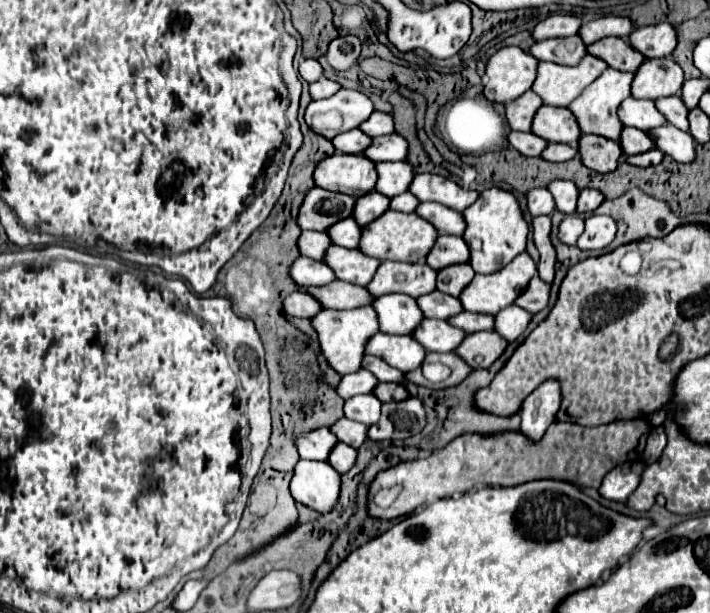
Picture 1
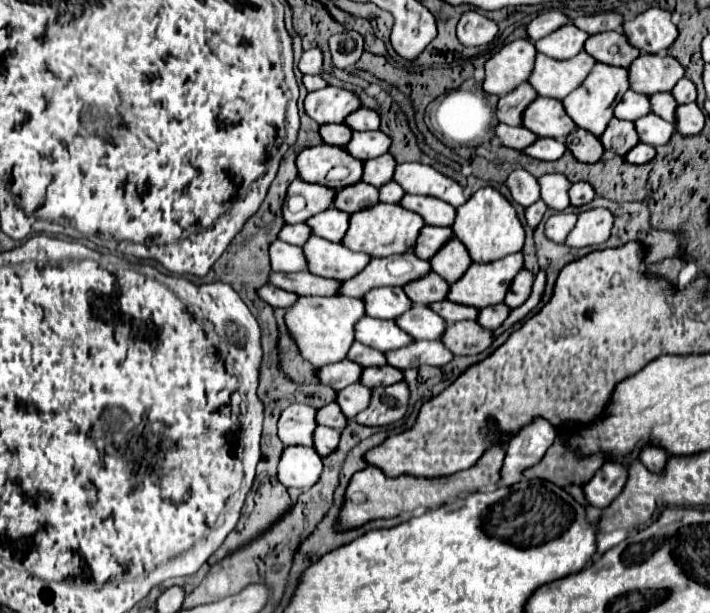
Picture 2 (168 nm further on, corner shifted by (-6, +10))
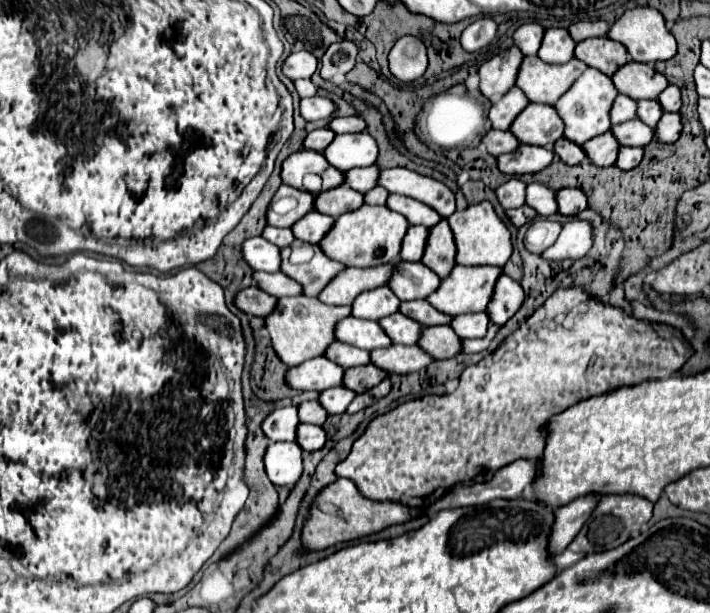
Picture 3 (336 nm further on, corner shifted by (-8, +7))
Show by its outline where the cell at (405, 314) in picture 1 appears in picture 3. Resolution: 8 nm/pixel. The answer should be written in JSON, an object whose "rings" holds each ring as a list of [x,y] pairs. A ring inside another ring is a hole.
{"rings":[[[377,287],[371,291],[361,293],[355,301],[353,301],[353,317],[359,319],[371,319],[371,321],[379,321],[383,319],[383,315],[375,315],[375,313],[397,313],[399,311],[399,297],[387,287]]]}

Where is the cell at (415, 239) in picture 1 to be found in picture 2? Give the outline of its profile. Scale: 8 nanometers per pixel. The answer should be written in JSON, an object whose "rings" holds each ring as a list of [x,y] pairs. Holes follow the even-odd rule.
{"rings":[[[379,202],[371,208],[365,208],[363,212],[355,212],[349,216],[349,228],[347,228],[341,244],[355,252],[367,252],[371,258],[405,254],[415,246],[417,232],[421,232],[423,226],[425,226],[425,222],[415,212],[409,212],[409,210],[401,208],[399,204]]]}

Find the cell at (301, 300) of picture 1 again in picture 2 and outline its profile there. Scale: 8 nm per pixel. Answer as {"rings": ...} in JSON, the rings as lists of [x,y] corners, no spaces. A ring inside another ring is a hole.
{"rings":[[[265,284],[257,290],[257,296],[273,306],[273,308],[289,308],[289,304],[293,304],[293,300],[297,300],[297,294],[291,294],[291,292],[285,292],[285,290],[279,290],[279,288],[273,288],[271,284]]]}

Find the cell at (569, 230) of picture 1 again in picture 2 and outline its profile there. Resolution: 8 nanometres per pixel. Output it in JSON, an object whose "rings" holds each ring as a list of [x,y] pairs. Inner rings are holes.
{"rings":[[[557,212],[553,214],[547,222],[545,222],[545,238],[549,238],[551,242],[565,242],[565,236],[569,234],[569,228],[573,228],[577,220],[575,212]]]}

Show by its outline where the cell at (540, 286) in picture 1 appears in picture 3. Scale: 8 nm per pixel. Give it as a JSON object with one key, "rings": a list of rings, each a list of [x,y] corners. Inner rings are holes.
{"rings":[[[501,275],[497,279],[491,303],[487,307],[491,323],[505,325],[519,311],[523,301],[525,301],[525,291],[523,291],[521,283],[511,279],[509,275]]]}

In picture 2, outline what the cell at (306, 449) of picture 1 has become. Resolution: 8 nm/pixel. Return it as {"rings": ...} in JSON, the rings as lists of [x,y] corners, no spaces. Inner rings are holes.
{"rings":[[[291,404],[279,416],[277,436],[285,446],[293,446],[293,444],[313,446],[315,426],[317,426],[315,408],[307,404]]]}

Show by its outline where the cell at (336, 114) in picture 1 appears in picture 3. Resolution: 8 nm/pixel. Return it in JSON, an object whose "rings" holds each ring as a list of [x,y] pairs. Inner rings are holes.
{"rings":[[[309,97],[301,99],[301,115],[307,121],[317,121],[317,119],[329,119],[337,111],[337,105],[329,97]]]}

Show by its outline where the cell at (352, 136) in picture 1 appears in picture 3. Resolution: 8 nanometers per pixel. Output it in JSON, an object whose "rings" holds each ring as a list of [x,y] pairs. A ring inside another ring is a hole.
{"rings":[[[329,127],[323,129],[315,129],[305,137],[305,147],[313,149],[313,151],[323,151],[323,147],[327,147],[331,143],[331,139],[335,139],[335,133]]]}

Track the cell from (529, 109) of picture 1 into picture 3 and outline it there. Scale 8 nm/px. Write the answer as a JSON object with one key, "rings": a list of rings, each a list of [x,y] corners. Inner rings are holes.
{"rings":[[[513,87],[507,95],[503,95],[501,101],[497,101],[491,109],[489,109],[489,121],[493,125],[493,129],[509,129],[511,123],[517,119],[519,111],[523,111],[529,105],[527,95],[523,95],[523,91],[519,87]]]}

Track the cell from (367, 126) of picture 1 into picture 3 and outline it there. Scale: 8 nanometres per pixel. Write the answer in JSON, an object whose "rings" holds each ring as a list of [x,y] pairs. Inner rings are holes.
{"rings":[[[359,115],[337,117],[329,123],[329,129],[333,129],[335,133],[359,133],[359,131],[367,129],[367,123]]]}

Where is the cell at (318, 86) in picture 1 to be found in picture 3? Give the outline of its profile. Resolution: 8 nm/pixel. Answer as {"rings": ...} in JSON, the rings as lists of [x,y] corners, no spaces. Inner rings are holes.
{"rings":[[[299,79],[299,81],[295,81],[295,87],[297,87],[301,97],[311,97],[317,93],[317,87],[313,85],[311,79]]]}

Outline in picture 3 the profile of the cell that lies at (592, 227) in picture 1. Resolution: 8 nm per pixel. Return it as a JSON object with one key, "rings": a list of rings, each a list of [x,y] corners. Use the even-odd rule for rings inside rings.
{"rings":[[[573,219],[563,225],[559,239],[541,255],[551,261],[563,259],[581,259],[593,247],[593,225],[591,221]]]}

